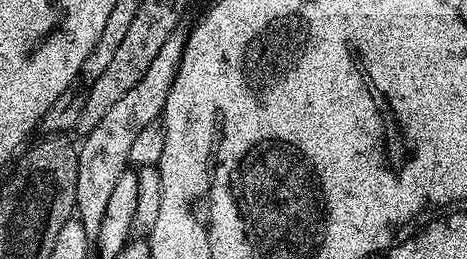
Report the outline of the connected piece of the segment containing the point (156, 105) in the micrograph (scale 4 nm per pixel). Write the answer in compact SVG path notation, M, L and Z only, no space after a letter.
M175 31L164 39L164 47L152 59L148 71L144 71L144 79L128 91L128 95L122 96L114 106L109 109L108 115L92 127L90 133L81 138L78 150L78 170L76 171L76 199L74 207L76 220L84 227L87 242L97 242L100 235L100 222L104 219L104 211L108 207L108 199L112 196L112 190L120 175L130 165L130 152L136 135L148 127L149 124L157 122L162 116L162 108L166 102L168 91L176 79L176 71L180 67L180 59L184 55L186 46L186 33Z

